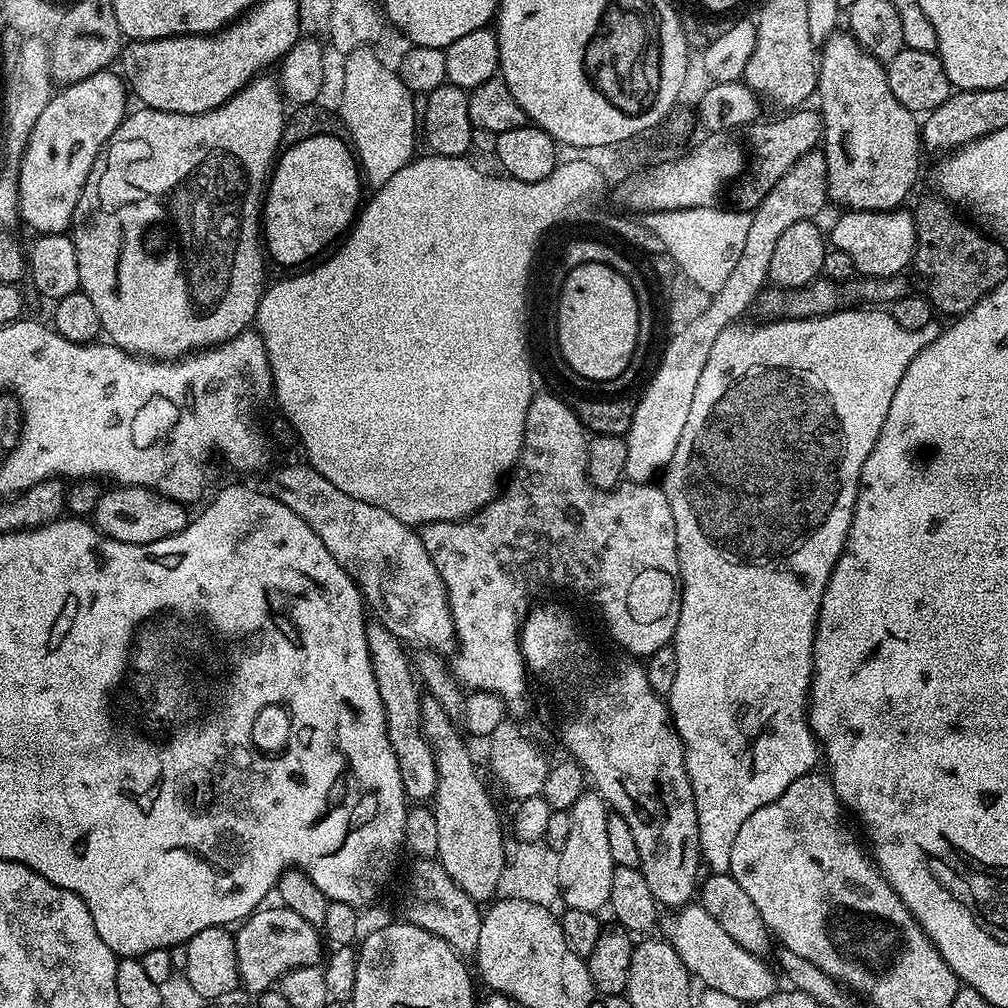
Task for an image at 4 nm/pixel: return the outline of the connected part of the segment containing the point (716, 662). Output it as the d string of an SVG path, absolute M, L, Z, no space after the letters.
M888 310L844 311L817 316L811 322L768 322L761 332L729 330L718 334L706 358L706 367L698 378L698 386L694 386L694 402L690 402L690 415L686 418L682 438L678 438L678 450L674 450L674 458L670 458L668 467L662 473L662 487L674 514L674 534L680 563L678 626L670 645L678 658L678 674L674 677L674 686L670 686L666 703L670 723L684 743L686 770L692 780L698 810L700 851L713 873L729 871L734 838L746 818L760 807L773 803L792 782L807 776L816 768L816 763L821 763L822 748L808 725L806 711L810 703L812 647L820 599L838 558L846 551L862 466L866 458L870 458L870 450L874 450L874 442L882 430L882 424L886 422L890 402L894 402L894 390L898 390L898 382L902 382L906 366L914 362L926 345L939 338L942 331L941 325L938 326L936 322L922 326L922 330L902 330Z

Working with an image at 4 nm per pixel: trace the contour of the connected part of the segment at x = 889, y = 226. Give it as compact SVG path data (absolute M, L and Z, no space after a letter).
M893 210L891 212L853 212L845 211L832 224L830 244L833 249L850 256L855 271L861 277L866 276L898 276L912 263L912 255L916 252L916 218L911 211Z

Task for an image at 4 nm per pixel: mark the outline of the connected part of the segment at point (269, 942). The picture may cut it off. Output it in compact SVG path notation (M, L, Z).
M264 906L253 912L234 932L240 982L252 994L262 993L273 987L281 976L296 968L317 967L326 952L321 933L310 922L306 922L306 918L283 906L268 907Z

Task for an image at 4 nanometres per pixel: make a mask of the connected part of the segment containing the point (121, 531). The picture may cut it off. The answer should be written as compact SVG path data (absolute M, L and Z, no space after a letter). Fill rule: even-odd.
M119 485L111 488L113 489L110 491L107 489L101 493L92 515L92 522L104 536L108 536L112 540L126 542L130 545L149 545L150 542L158 542L164 537L172 537L174 534L180 533L189 522L190 514L187 514L189 512L187 507L160 494L156 489L132 485Z

